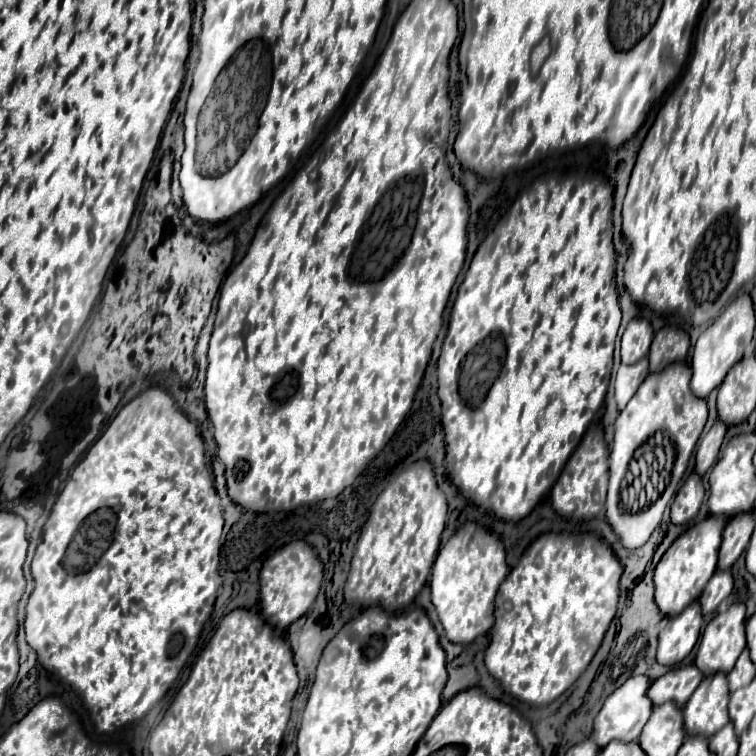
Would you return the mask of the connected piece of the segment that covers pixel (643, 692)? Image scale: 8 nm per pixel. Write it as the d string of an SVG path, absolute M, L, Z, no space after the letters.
M635 674L631 678L627 678L603 704L601 712L595 718L595 732L593 732L593 740L597 742L599 748L603 748L605 744L609 744L611 740L637 740L641 734L641 728L645 726L645 722L649 720L651 714L651 698L647 696L647 690L651 686L651 680L645 674Z

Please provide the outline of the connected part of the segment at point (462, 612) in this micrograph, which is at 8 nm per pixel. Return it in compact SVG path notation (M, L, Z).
M465 522L441 548L431 572L431 600L437 608L439 620L451 642L469 644L485 634L493 622L493 600L499 584L505 580L509 568L505 562L505 548L499 534L485 530L475 522Z

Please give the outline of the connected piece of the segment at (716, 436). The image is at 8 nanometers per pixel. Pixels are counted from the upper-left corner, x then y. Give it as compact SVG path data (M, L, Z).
M717 420L709 432L703 432L703 436L699 438L699 444L697 444L697 456L695 456L695 470L703 476L717 460L717 454L719 454L719 448L721 448L721 442L723 442L723 436L725 436L725 422L723 420Z

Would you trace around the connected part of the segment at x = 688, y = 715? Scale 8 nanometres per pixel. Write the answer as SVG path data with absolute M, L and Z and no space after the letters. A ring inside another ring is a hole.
M705 676L683 706L685 732L713 736L729 722L727 676Z

